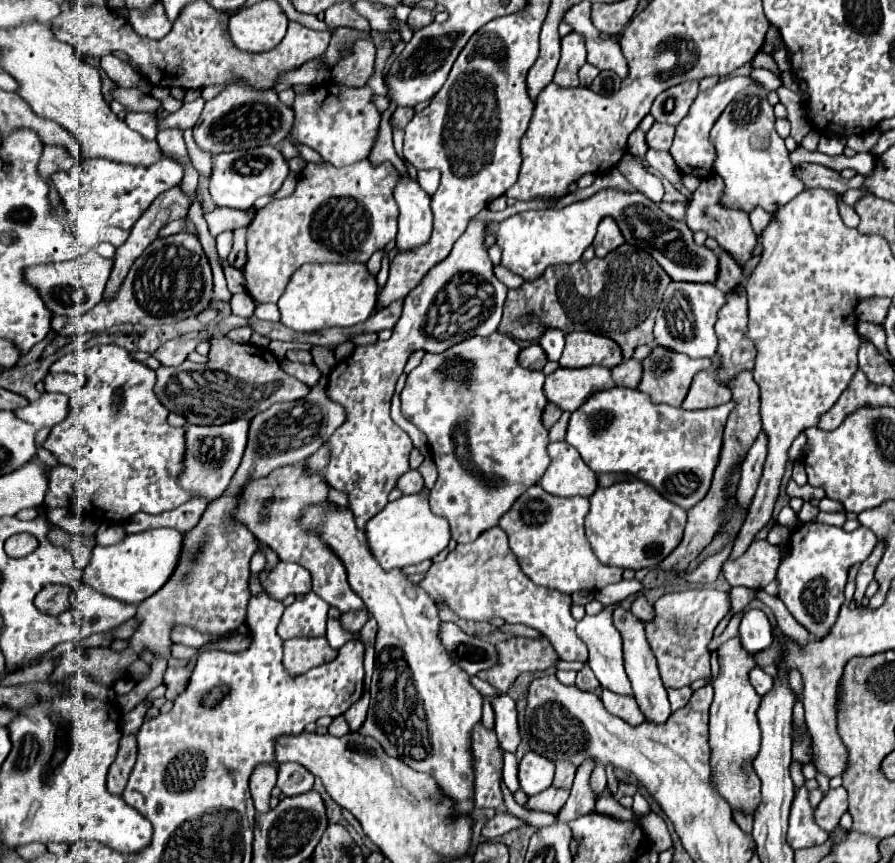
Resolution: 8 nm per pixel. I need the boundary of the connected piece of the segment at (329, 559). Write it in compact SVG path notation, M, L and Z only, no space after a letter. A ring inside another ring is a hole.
M298 464L298 466L282 466L276 472L268 474L266 478L260 478L260 480L256 480L256 482L252 482L248 486L248 490L244 492L244 502L234 512L234 518L240 520L242 524L246 524L248 530L258 540L266 542L280 556L282 562L296 562L296 564L304 566L306 570L310 570L310 574L312 574L312 592L316 592L330 606L338 608L340 612L366 610L364 602L360 600L360 596L356 596L352 592L352 588L348 586L346 570L340 564L340 560L334 556L334 552L330 552L330 548L326 548L326 544L314 532L304 532L298 526L300 510L304 506L316 504L320 500L322 502L328 500L328 488L326 488L324 476L320 472L308 476L302 464ZM266 498L274 498L274 502L272 502L268 520L262 522L260 520L260 506L262 506L262 500L266 500Z

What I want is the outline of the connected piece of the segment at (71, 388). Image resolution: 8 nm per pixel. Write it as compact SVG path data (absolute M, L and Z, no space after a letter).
M74 366L74 372L66 373L71 374L52 374L52 372L48 372L46 378L44 378L44 388L46 388L46 392L62 392L62 394L68 396L70 414L70 398L72 398L72 394L78 392L78 390L88 390L88 388L86 388L86 376L82 372L82 366Z

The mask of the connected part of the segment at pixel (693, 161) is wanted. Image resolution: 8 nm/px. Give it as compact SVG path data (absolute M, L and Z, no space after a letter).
M730 76L726 80L720 80L714 88L700 92L698 98L694 100L694 104L690 106L690 112L682 118L682 122L676 126L676 136L674 136L674 144L670 148L670 154L676 162L676 166L680 168L680 172L688 172L688 174L698 174L700 178L708 176L712 172L712 162L714 162L714 146L708 140L708 132L714 126L714 122L718 120L718 116L724 112L724 108L728 106L728 102L732 102L732 98L746 88L746 84L756 84L754 78L750 76Z

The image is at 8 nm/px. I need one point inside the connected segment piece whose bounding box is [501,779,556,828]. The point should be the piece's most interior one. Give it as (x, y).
(539, 819)

